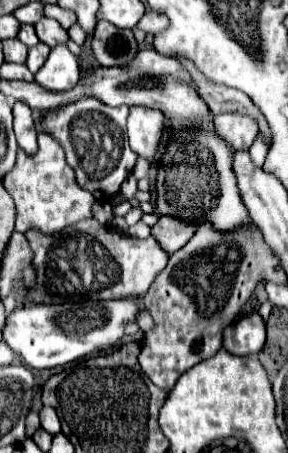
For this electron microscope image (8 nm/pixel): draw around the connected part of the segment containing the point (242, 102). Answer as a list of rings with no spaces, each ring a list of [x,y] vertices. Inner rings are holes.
[[[180,59],[180,63],[194,77],[194,81],[198,85],[198,93],[202,93],[204,101],[208,103],[208,107],[210,107],[210,111],[214,115],[220,115],[220,113],[242,113],[246,117],[252,117],[260,127],[260,135],[266,141],[272,141],[270,127],[268,127],[264,115],[260,113],[260,109],[250,101],[250,97],[246,97],[242,91],[224,87],[224,85],[214,85],[212,81],[206,81],[206,77],[202,77],[202,73],[198,73],[198,69],[190,61]]]

